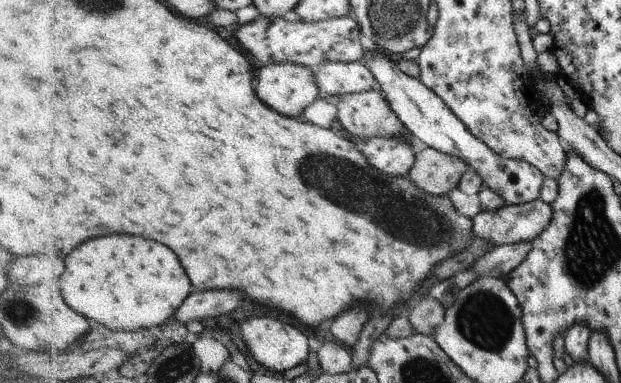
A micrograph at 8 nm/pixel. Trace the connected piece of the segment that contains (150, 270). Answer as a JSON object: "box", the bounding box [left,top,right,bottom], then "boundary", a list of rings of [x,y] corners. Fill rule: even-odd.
{"box":[58,235,194,331],"boundary":[[[112,235],[112,237],[102,237],[102,239],[96,239],[96,241],[88,241],[88,245],[82,245],[80,249],[76,249],[76,253],[72,253],[72,257],[68,257],[68,271],[64,273],[58,285],[66,302],[85,317],[96,320],[101,325],[112,329],[112,331],[140,331],[140,329],[152,329],[152,327],[159,330],[173,321],[182,305],[191,297],[194,283],[192,283],[190,275],[186,273],[180,257],[168,245],[158,243],[158,241],[150,241],[150,239],[144,239],[144,237],[134,237],[134,235]]]}

